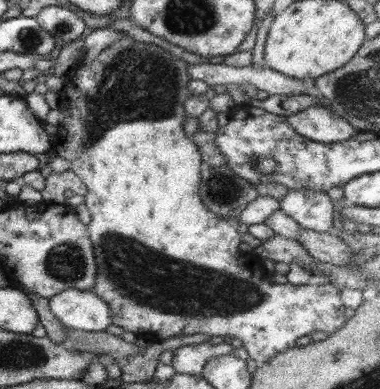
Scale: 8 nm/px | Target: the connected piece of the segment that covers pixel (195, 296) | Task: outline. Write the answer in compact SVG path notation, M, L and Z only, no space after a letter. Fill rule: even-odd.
M127 34L126 37L117 39L107 49L101 51L91 63L83 65L82 59L79 60L74 70L66 76L66 85L60 90L58 106L65 118L59 124L58 131L51 139L51 148L55 150L57 156L66 158L70 162L70 169L78 174L86 184L88 192L85 194L83 202L91 216L87 229L93 243L97 265L92 291L109 305L111 315L113 315L111 325L121 327L124 331L135 335L151 334L151 336L155 336L156 341L194 334L238 338L241 341L241 347L249 353L249 357L260 365L267 363L278 353L295 348L297 339L302 336L315 332L335 333L347 323L346 306L342 303L338 288L331 282L322 285L275 283L272 278L273 275L266 271L267 266L259 256L253 253L246 254L239 250L242 238L237 231L238 218L219 217L203 204L200 197L202 156L192 138L188 138L183 131L184 122L187 119L183 103L184 100L187 100L187 97L191 96L188 89L190 80L187 62L159 47L159 45L155 45L155 43L135 41L133 37Z

